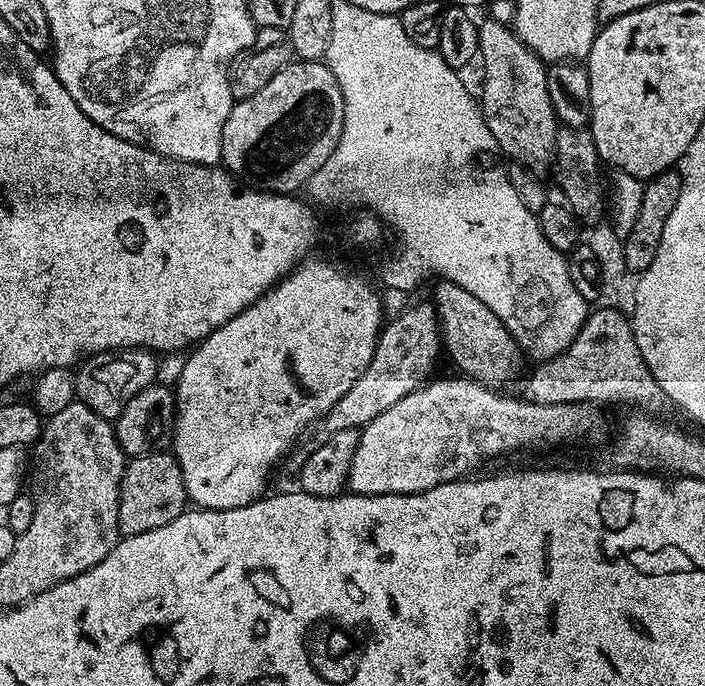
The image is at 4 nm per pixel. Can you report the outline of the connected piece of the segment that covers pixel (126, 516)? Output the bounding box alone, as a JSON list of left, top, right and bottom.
[118,451,189,537]

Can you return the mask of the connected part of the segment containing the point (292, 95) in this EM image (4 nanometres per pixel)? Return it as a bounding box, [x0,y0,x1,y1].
[220,59,343,194]

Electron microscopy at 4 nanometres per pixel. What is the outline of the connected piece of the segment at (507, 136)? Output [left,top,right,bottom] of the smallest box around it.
[478,18,558,174]

